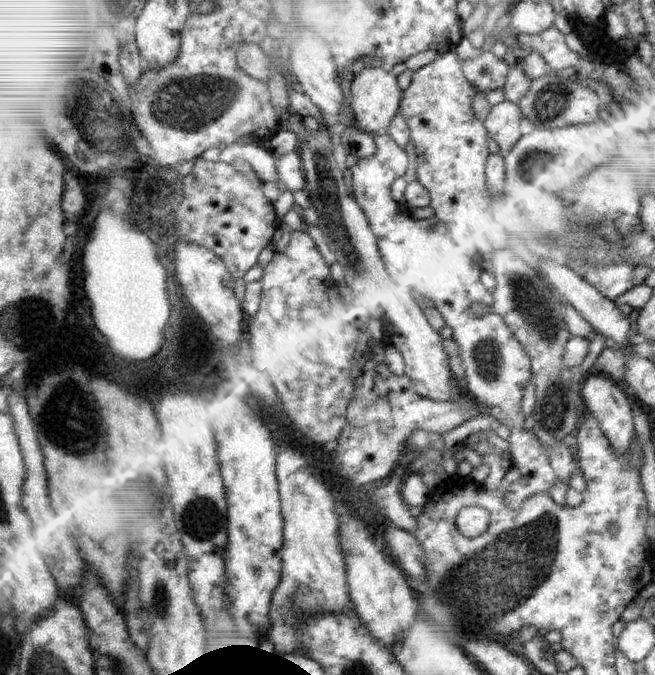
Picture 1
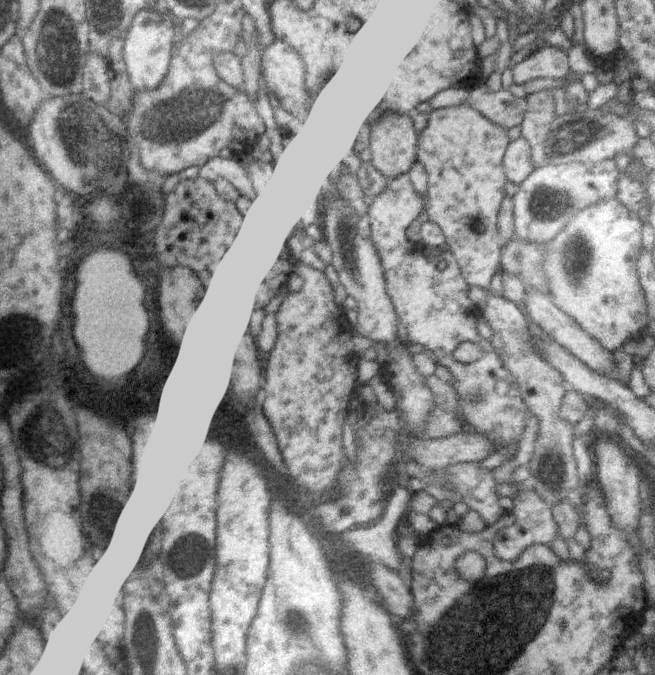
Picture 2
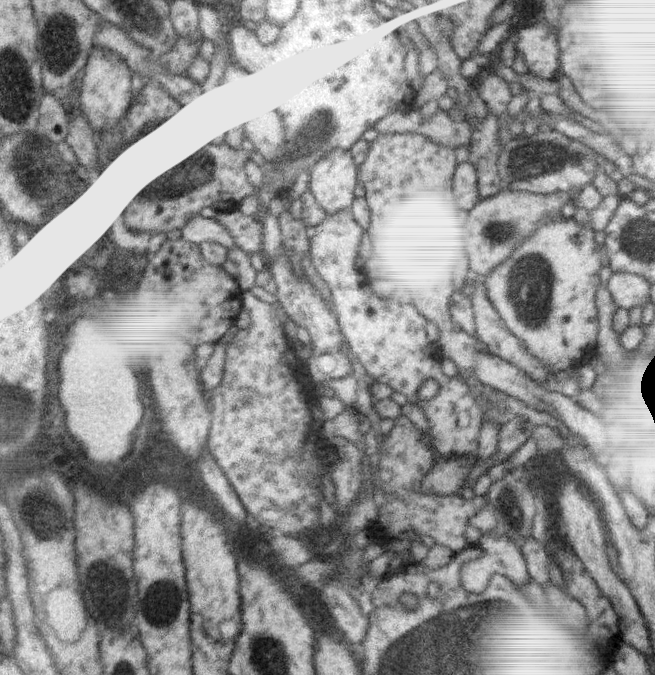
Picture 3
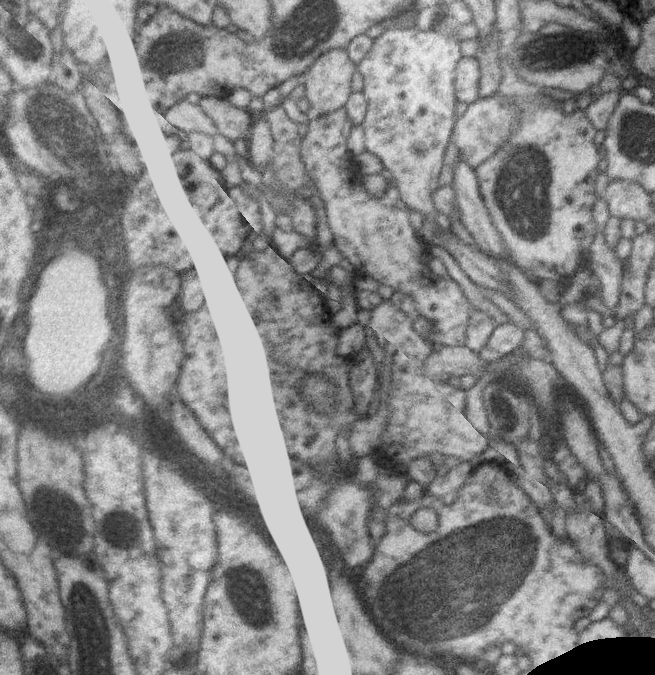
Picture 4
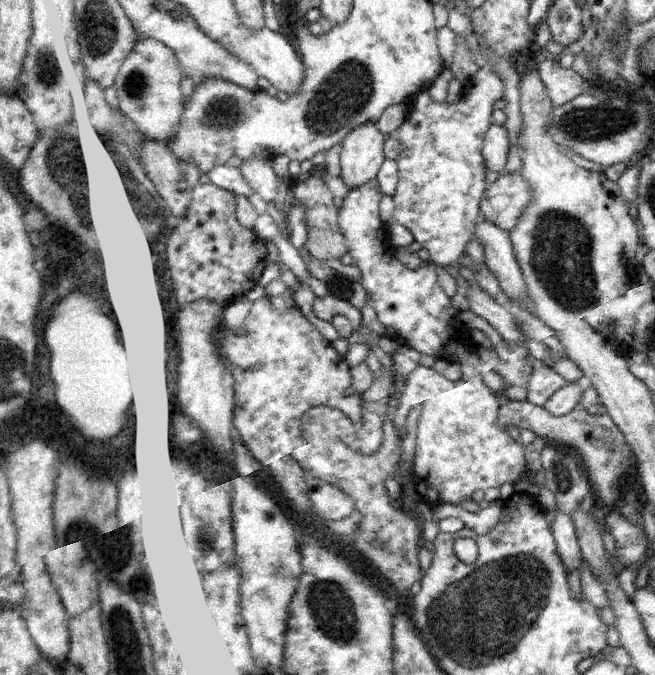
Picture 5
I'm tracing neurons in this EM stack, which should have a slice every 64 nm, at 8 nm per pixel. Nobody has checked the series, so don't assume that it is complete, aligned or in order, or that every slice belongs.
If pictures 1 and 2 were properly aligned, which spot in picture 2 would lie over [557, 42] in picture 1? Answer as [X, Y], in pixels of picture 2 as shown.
[575, 81]

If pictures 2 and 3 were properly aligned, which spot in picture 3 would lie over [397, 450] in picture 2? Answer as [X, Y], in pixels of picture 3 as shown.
[370, 490]

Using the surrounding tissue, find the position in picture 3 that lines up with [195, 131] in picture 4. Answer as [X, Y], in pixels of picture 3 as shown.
[207, 242]

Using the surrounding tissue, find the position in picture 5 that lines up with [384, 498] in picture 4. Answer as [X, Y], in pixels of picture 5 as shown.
[430, 525]

